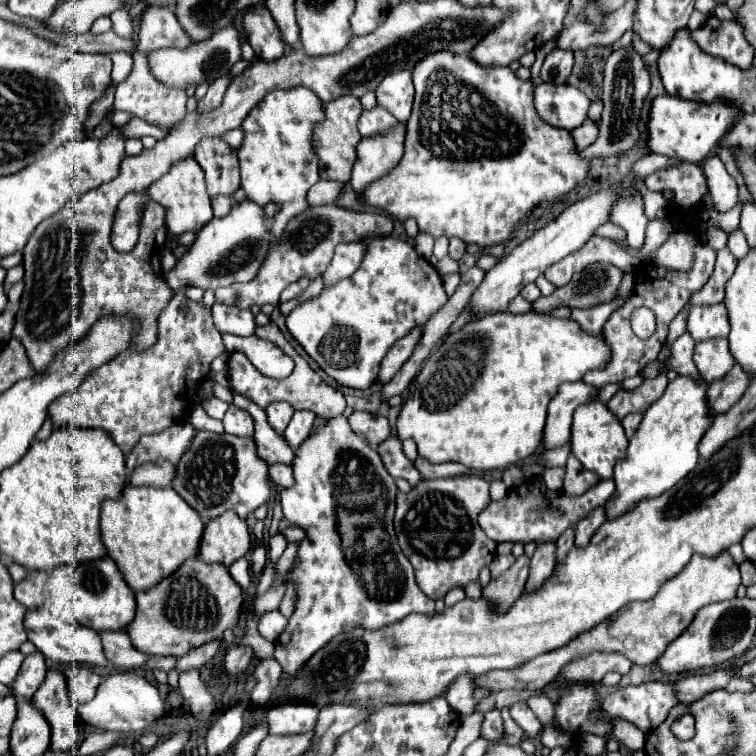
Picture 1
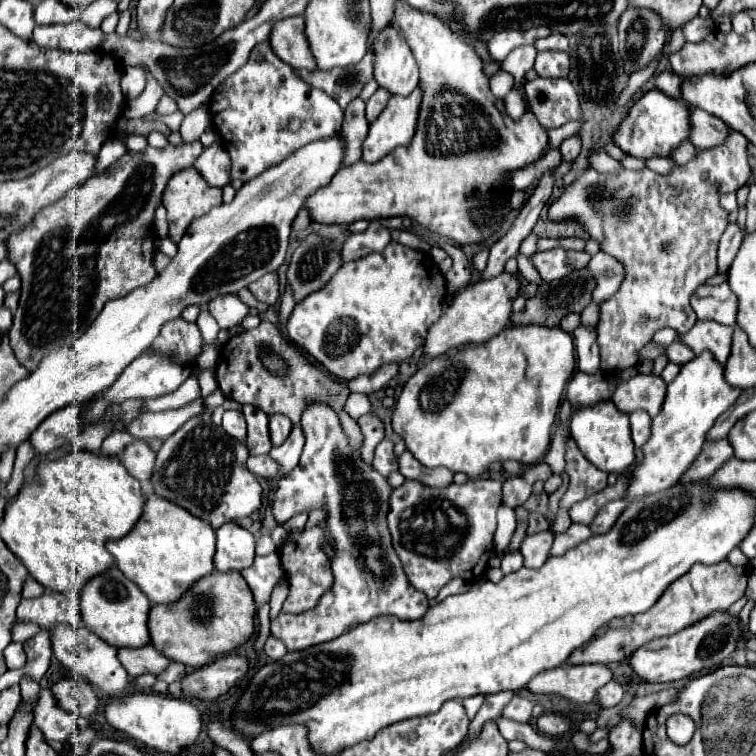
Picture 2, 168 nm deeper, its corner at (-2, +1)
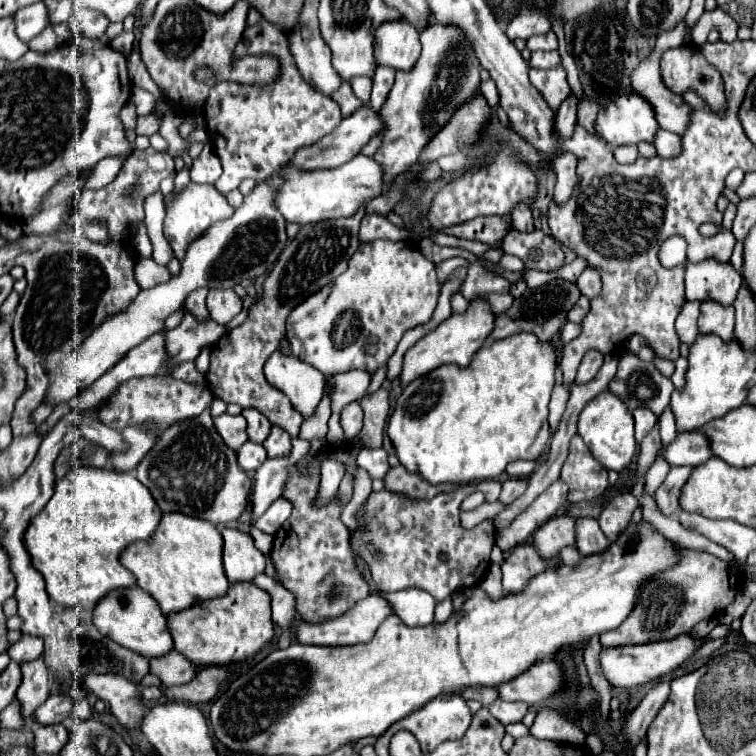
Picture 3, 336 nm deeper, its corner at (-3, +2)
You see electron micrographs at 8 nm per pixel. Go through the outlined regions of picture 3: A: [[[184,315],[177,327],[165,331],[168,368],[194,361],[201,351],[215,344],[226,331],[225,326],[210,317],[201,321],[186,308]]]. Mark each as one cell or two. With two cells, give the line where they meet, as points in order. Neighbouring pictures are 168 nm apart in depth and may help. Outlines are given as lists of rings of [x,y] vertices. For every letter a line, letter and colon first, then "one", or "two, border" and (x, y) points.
A: one

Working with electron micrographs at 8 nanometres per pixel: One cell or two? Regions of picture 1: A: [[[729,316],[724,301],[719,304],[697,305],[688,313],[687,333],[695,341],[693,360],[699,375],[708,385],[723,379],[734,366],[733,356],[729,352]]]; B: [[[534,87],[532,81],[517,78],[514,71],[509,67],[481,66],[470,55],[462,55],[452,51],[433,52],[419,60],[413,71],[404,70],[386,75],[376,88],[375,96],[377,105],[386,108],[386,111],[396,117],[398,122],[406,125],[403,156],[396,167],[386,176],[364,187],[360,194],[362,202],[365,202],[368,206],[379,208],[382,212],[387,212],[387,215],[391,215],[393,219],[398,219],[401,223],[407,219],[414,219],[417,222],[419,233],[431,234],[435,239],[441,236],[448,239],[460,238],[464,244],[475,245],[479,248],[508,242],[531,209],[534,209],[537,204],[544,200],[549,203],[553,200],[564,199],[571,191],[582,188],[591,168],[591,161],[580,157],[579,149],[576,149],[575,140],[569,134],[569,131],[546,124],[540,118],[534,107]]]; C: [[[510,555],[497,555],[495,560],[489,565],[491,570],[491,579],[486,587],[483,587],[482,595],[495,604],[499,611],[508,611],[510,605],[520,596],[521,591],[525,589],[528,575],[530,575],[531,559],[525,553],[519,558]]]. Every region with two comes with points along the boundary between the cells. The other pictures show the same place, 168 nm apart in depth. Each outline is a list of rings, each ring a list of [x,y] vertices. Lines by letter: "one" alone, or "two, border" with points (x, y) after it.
A: two, border (726, 338), (710, 338), (695, 343)
B: two, border (413, 71), (412, 85), (414, 87), (414, 94), (406, 124)
C: two, border (517, 559), (502, 574), (491, 578)

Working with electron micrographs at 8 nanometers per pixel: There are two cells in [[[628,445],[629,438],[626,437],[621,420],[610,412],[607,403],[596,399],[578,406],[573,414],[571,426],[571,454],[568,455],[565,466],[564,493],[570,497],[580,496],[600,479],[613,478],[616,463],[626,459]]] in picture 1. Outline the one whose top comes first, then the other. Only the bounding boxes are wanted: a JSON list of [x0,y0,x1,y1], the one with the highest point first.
[[571,400,629,479],[563,455,601,497]]

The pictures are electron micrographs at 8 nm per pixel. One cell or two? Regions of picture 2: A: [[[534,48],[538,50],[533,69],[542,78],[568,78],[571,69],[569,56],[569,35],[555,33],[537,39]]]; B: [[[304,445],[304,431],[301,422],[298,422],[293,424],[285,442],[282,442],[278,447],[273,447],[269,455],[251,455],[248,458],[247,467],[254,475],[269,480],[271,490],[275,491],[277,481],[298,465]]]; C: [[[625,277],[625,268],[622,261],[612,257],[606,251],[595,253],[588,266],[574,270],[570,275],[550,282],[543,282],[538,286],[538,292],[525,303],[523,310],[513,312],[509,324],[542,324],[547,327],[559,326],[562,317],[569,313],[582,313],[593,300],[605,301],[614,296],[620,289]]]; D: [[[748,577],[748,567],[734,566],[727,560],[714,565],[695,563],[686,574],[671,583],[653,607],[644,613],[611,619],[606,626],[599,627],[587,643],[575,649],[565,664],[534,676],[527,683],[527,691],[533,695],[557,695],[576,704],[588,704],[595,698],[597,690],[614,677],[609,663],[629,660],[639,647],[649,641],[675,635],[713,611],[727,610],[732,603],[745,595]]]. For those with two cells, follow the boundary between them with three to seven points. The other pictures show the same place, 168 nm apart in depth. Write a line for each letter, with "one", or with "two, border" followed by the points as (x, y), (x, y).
A: two, border (539, 52), (549, 49), (568, 52)
B: two, border (269, 453), (280, 465), (279, 473), (269, 480)
C: two, border (587, 267), (596, 282), (592, 291), (593, 299)
D: two, border (565, 664), (605, 663), (607, 665)

